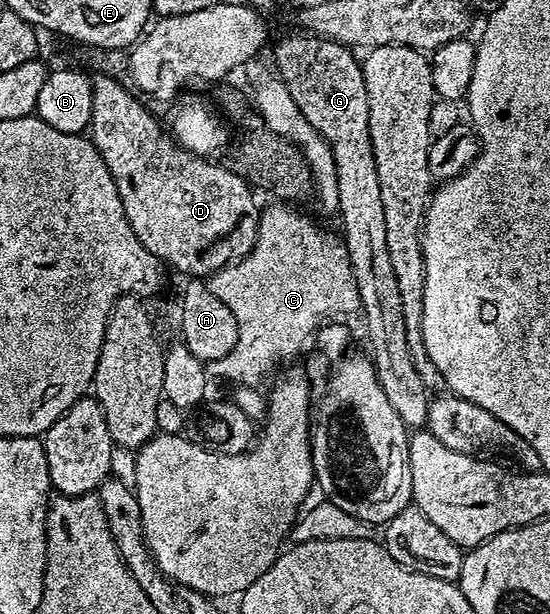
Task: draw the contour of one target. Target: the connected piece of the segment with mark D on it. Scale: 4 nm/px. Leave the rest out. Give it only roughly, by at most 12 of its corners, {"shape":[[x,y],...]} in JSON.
{"shape":[[93,79],[90,139],[136,240],[188,278],[248,256],[249,181]]}

